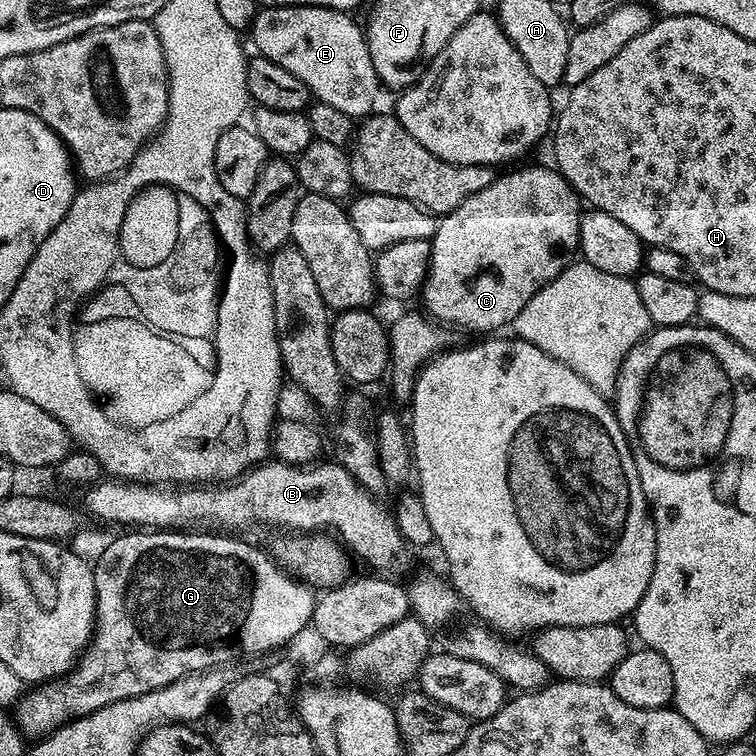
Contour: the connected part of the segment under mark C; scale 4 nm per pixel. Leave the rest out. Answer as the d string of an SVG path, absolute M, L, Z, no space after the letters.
M555 167L520 168L517 172L506 173L505 176L497 175L490 186L486 186L482 190L478 190L478 194L466 198L466 202L459 204L453 212L447 213L439 221L436 234L431 239L432 266L429 269L429 277L422 289L422 301L424 300L425 304L423 307L425 309L430 308L433 312L431 312L433 317L445 316L446 319L453 320L456 324L466 324L470 328L478 328L482 332L488 332L484 334L495 333L492 332L495 328L507 329L511 325L512 320L518 318L518 310L522 310L522 306L526 306L526 302L530 302L530 298L534 298L534 294L538 294L538 290L542 290L542 286L546 286L554 278L558 278L558 274L562 274L573 257L577 255L580 246L582 221L580 204L582 205L580 193L572 187L571 182Z

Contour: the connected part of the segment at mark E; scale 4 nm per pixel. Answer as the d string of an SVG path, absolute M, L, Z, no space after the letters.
M299 2L281 8L261 7L252 23L250 37L259 55L278 62L282 70L290 70L317 101L329 103L351 118L363 118L375 109L372 107L382 85L370 58L365 29L361 25L359 28L352 18L347 12L302 6Z

